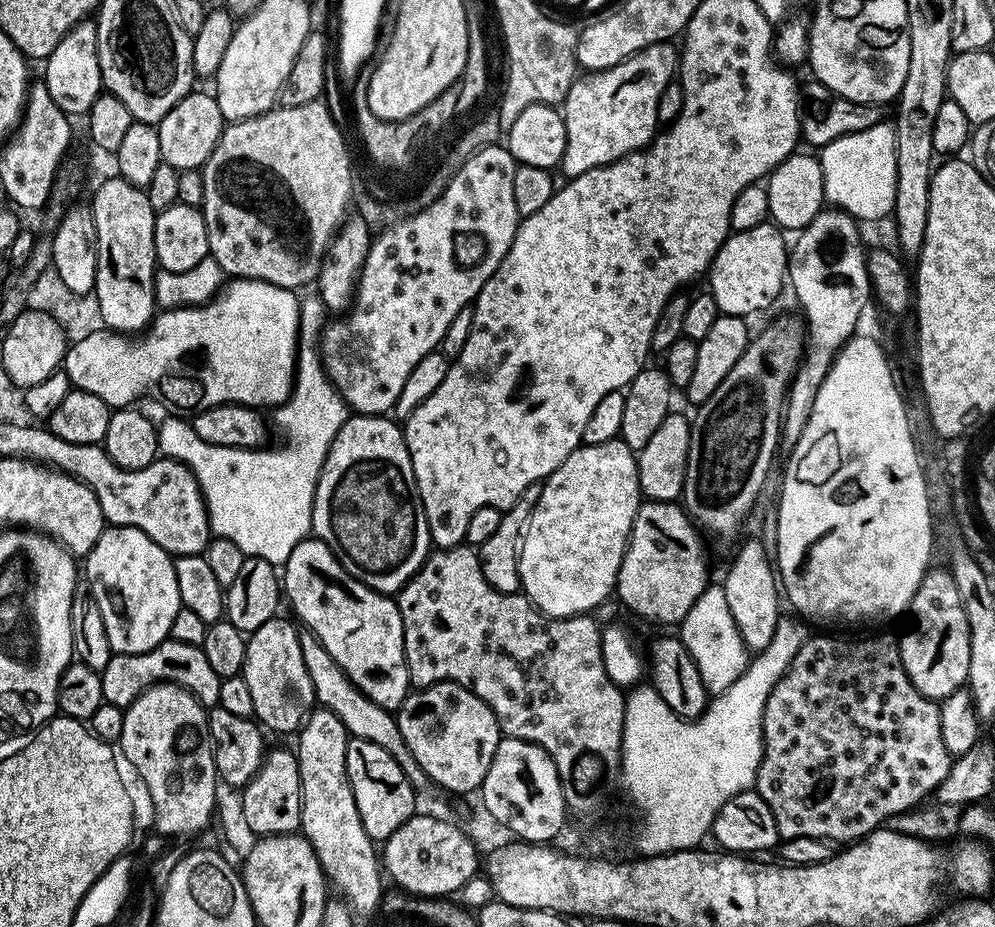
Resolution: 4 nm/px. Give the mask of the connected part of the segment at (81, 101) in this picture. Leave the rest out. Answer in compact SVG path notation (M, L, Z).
M89 18L80 24L75 24L62 38L62 42L54 46L47 60L43 61L42 68L44 68L42 82L46 90L50 90L50 98L54 98L54 106L58 106L58 110L62 110L70 118L87 117L90 106L94 106L94 102L102 95L104 83L98 62L95 19Z

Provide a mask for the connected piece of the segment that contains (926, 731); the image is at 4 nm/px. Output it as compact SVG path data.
M809 635L804 645L794 654L794 662L786 670L786 674L774 686L768 695L764 711L764 757L760 759L760 769L756 775L754 791L770 806L776 819L781 837L818 838L829 842L859 842L871 832L884 825L892 815L912 812L915 804L931 797L946 778L954 757L946 750L942 742L942 718L937 701L926 698L910 682L906 670L902 666L900 641L892 636L864 636L861 640L835 640L832 636Z

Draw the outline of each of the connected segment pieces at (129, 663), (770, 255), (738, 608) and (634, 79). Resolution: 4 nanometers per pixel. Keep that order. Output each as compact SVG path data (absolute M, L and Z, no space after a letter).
M167 639L149 652L142 654L114 654L100 673L102 694L105 704L128 708L152 684L178 684L191 692L205 709L211 710L220 702L220 676L214 674L203 647L196 647L184 641Z
M765 222L754 230L732 232L712 259L710 295L726 316L751 317L751 312L768 308L786 288L789 245L784 245L785 233L775 223Z
M748 538L737 550L724 576L722 587L726 602L730 605L730 614L734 614L734 626L738 626L738 634L742 634L742 642L753 653L760 653L766 646L770 646L770 638L774 638L774 626L782 615L782 588L778 583L778 572L773 557L764 549L760 540Z
M672 42L651 44L606 70L577 75L562 105L566 122L566 150L562 161L565 177L581 176L586 170L601 168L651 144L658 131L658 98L662 98L662 90L673 83L678 72L678 48L674 45Z

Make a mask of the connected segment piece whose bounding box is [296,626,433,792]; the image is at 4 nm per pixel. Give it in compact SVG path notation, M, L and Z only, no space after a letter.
M300 626L297 627L296 633L298 646L302 649L302 660L306 662L306 674L310 674L310 686L314 686L316 704L330 710L330 714L334 714L334 718L338 718L338 722L346 726L349 737L374 742L374 746L382 746L382 750L386 750L386 754L390 754L390 758L398 762L402 774L406 774L410 786L417 792L431 789L433 783L430 774L426 774L426 770L418 766L418 758L410 754L410 746L406 746L406 738L402 738L402 730L398 726L395 715L389 709L378 706L373 700L366 698L366 694L362 694L362 690L358 690L354 682L350 682L346 670L342 670L342 666L334 662L330 650L322 646L314 630Z

